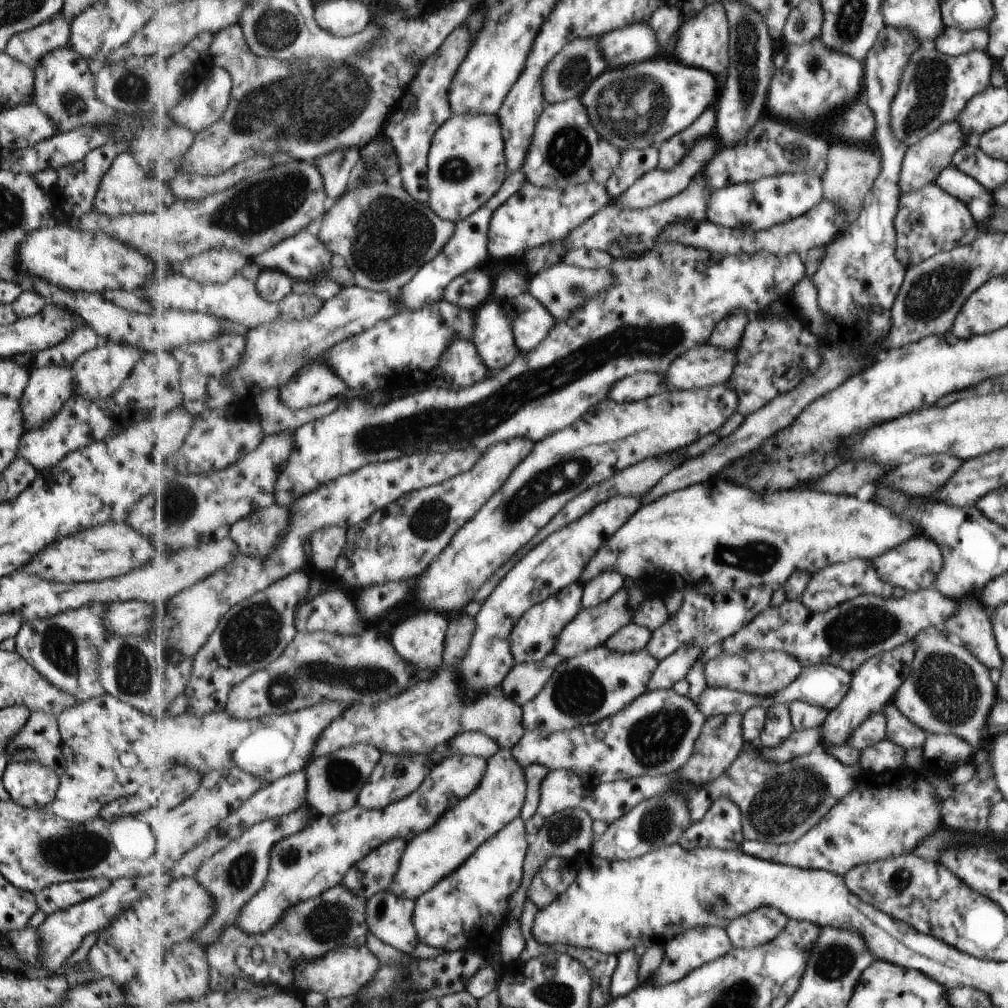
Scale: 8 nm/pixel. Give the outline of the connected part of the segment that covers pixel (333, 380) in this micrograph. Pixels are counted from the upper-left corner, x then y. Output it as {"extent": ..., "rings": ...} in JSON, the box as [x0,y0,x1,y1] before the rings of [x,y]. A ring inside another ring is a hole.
{"extent":[279,361,349,409],"rings":[[[317,361],[303,368],[286,387],[279,390],[279,398],[287,408],[308,409],[328,403],[335,397],[348,394],[349,386],[327,363]]]}

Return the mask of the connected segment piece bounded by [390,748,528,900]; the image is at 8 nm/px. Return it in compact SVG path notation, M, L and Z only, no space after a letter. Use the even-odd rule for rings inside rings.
M500 748L488 762L482 784L469 797L451 807L433 829L419 834L409 842L402 856L400 871L390 888L391 892L417 900L465 865L491 837L505 829L517 817L521 817L528 791L526 771L514 759L512 749Z

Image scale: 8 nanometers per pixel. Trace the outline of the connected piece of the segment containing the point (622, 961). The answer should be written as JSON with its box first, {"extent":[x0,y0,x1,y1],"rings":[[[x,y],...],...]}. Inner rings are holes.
{"extent":[612,949,641,998],"rings":[[[629,949],[625,953],[618,954],[618,965],[612,978],[614,998],[625,996],[633,988],[641,985],[639,982],[639,962],[641,962],[639,950]]]}

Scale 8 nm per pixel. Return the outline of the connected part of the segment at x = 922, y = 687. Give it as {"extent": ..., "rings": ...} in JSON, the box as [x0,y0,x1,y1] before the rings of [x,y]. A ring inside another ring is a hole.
{"extent":[893,627,995,754],"rings":[[[939,627],[922,628],[912,638],[913,662],[910,673],[899,685],[893,704],[907,720],[923,732],[962,738],[972,746],[972,754],[981,749],[981,730],[995,702],[995,686],[989,680],[987,667]]]}

